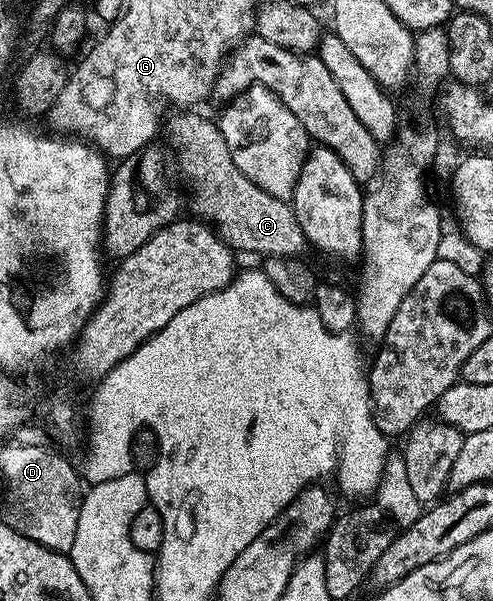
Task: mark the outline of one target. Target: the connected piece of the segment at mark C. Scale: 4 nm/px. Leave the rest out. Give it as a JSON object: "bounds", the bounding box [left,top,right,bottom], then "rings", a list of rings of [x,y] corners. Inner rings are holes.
{"bounds":[167,109,307,259],"rings":[[[185,109],[173,113],[177,115],[170,114],[167,119],[169,143],[177,154],[177,167],[185,178],[187,203],[193,206],[192,214],[212,225],[234,252],[254,251],[260,257],[275,259],[304,256],[307,242],[293,212],[292,202],[271,197],[267,189],[259,189],[259,185],[255,185],[255,181],[235,165],[231,149],[227,149],[227,141],[223,141],[223,133],[216,122],[197,113],[193,109]]]}

